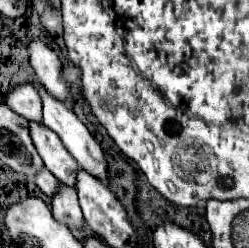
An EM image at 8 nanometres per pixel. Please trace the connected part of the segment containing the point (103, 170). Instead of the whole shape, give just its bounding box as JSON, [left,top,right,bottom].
[37,84,109,184]

